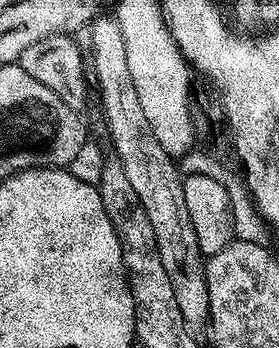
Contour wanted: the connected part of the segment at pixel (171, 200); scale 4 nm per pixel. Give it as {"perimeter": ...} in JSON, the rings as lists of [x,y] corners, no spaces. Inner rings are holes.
{"perimeter":[[[114,18],[108,20],[92,19],[89,27],[86,29],[87,44],[85,40],[85,48],[89,53],[89,72],[93,77],[93,88],[99,91],[99,108],[103,111],[103,120],[107,123],[107,132],[111,135],[111,144],[115,147],[114,155],[121,162],[121,166],[125,170],[125,178],[129,178],[129,182],[133,186],[133,190],[137,193],[137,198],[141,198],[141,206],[145,206],[145,214],[149,217],[149,223],[153,225],[153,235],[157,238],[157,250],[161,254],[161,263],[165,265],[165,271],[169,274],[169,282],[173,282],[173,294],[177,294],[177,304],[181,306],[181,316],[185,318],[188,328],[198,330],[199,327],[208,323],[207,315],[207,270],[205,267],[205,257],[201,246],[197,246],[197,234],[193,231],[193,222],[189,222],[189,210],[185,206],[185,190],[183,189],[183,176],[181,172],[175,169],[176,161],[167,155],[165,150],[161,150],[161,142],[157,142],[157,138],[153,138],[153,130],[149,127],[149,121],[145,118],[145,113],[141,106],[140,100],[137,98],[137,86],[133,86],[133,77],[129,74],[129,62],[125,62],[125,38],[121,38],[121,30],[119,29],[119,21]]]}

